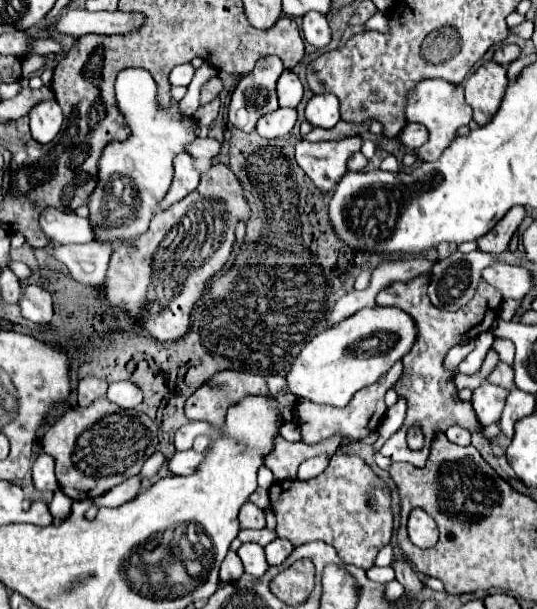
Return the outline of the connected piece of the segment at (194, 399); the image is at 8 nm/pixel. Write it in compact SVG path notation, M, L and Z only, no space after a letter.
M220 371L188 397L184 411L192 421L206 421L214 427L220 427L224 423L222 419L226 409L250 393L268 393L266 381L260 375L250 375L244 371Z

